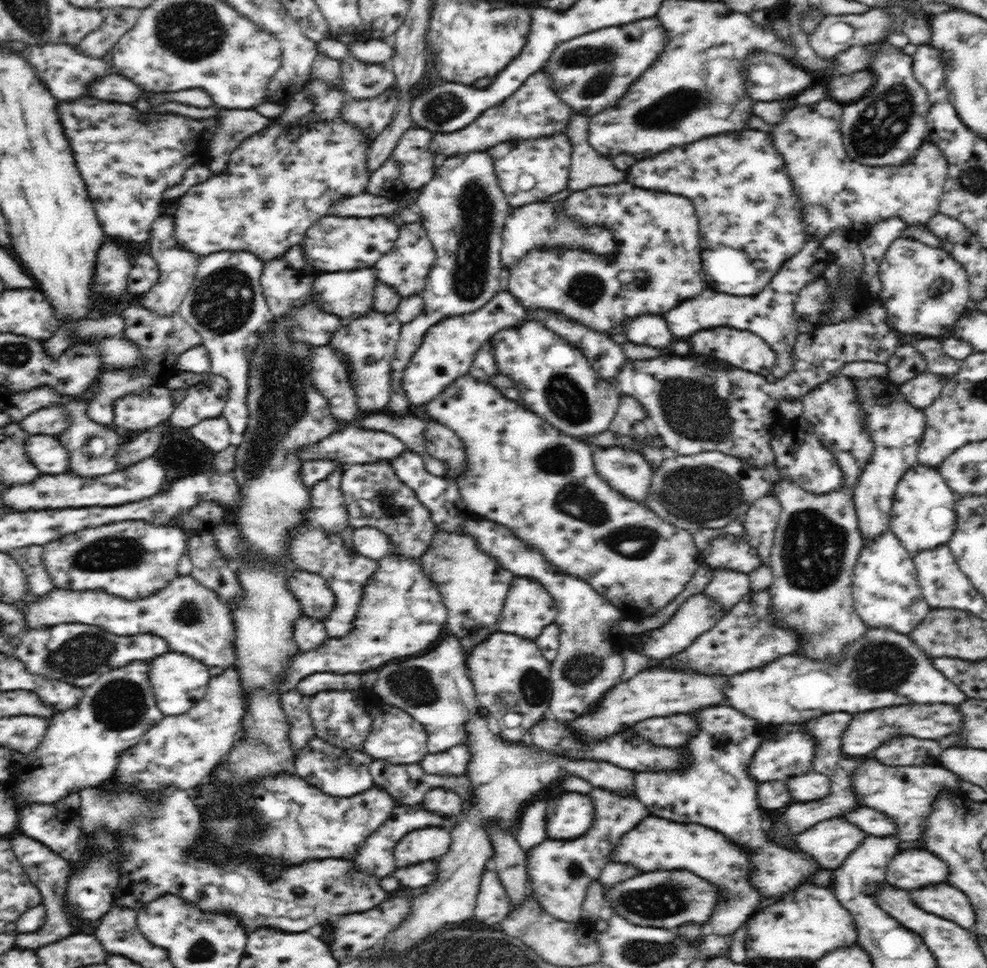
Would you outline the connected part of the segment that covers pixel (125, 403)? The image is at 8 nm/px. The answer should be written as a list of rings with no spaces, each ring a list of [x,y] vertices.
[[[151,386],[140,395],[115,401],[113,408],[113,425],[128,431],[146,431],[169,419],[175,410],[175,401],[166,386]]]

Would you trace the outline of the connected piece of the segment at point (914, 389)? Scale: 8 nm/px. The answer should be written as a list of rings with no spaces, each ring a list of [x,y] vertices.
[[[922,372],[900,385],[900,393],[911,406],[924,410],[940,396],[948,379],[949,376]]]

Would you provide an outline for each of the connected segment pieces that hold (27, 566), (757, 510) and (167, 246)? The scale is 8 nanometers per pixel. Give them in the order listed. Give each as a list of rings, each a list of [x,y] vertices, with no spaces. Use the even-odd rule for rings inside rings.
[[[40,545],[17,548],[8,552],[24,571],[29,592],[36,596],[48,594],[55,589],[41,559],[43,552],[43,546]]]
[[[774,493],[755,500],[742,518],[745,539],[757,550],[762,565],[766,566],[781,514],[781,506]]]
[[[160,214],[152,223],[150,238],[150,255],[158,263],[159,279],[148,292],[137,297],[137,301],[144,308],[158,316],[170,316],[179,310],[186,292],[195,281],[200,256],[184,250],[174,238],[174,219],[172,215]]]

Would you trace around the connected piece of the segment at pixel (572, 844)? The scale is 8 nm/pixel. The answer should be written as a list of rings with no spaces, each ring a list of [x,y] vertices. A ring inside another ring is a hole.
[[[594,787],[588,795],[592,799],[596,810],[594,814],[597,816],[582,836],[574,840],[547,838],[526,854],[527,879],[532,897],[550,916],[566,923],[580,921],[588,887],[592,882],[599,881],[600,874],[604,866],[610,863],[611,854],[617,848],[621,836],[651,815],[648,807],[640,802],[635,792],[622,795]]]

